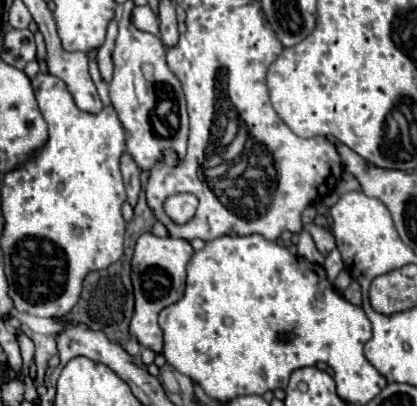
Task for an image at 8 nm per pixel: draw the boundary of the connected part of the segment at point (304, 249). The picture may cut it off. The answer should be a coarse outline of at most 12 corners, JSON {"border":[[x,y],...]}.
{"border":[[308,232],[298,234],[298,254],[310,262],[324,264]]}

